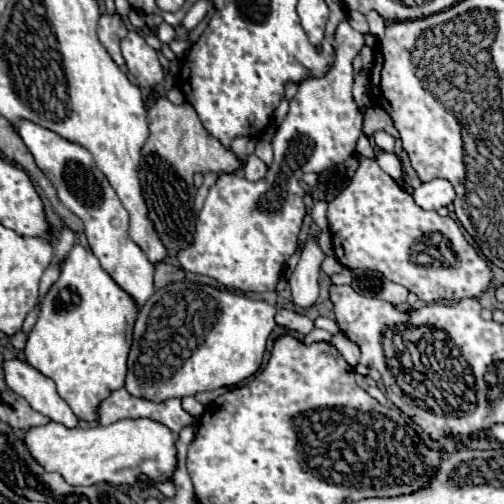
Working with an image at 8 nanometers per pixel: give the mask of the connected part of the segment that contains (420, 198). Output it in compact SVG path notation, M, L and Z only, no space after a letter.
M432 179L428 183L422 183L414 193L412 193L414 201L428 211L438 211L440 207L448 207L452 205L456 191L452 187L450 181L446 179Z

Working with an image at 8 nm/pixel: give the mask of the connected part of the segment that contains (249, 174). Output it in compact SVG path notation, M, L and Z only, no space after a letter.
M252 155L252 157L248 157L248 163L244 165L244 177L248 181L260 181L266 175L266 169L268 169L266 163Z

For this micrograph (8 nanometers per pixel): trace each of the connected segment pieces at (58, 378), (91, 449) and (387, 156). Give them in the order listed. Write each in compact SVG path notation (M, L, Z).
M74 245L72 251L68 253L66 265L62 267L58 281L50 287L50 291L42 301L40 317L34 329L28 333L24 353L34 369L38 369L42 375L50 377L56 383L58 395L62 395L62 399L70 405L70 409L78 419L94 421L96 405L102 399L106 399L112 391L124 387L126 357L132 345L132 329L136 315L138 315L136 301L100 267L96 255L84 249L82 245Z
M122 419L108 427L74 427L68 429L60 423L46 423L42 427L30 427L24 431L24 443L34 459L46 469L56 471L70 485L94 485L100 481L112 485L138 487L136 477L140 473L152 479L170 479L176 469L176 435L150 419Z
M380 151L378 155L376 155L376 161L378 161L378 165L394 179L394 181L402 181L402 165L400 165L400 161L398 161L398 157L394 155L394 153L384 153L384 151Z

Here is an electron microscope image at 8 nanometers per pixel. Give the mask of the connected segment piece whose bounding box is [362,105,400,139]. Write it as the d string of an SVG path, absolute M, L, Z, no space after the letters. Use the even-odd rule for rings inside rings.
M370 105L370 107L366 109L366 113L364 113L364 123L362 123L362 131L364 131L366 137L372 137L376 131L386 131L386 133L392 135L394 139L400 137L398 131L396 131L394 125L392 125L388 113L386 113L382 107L378 107L378 105Z

